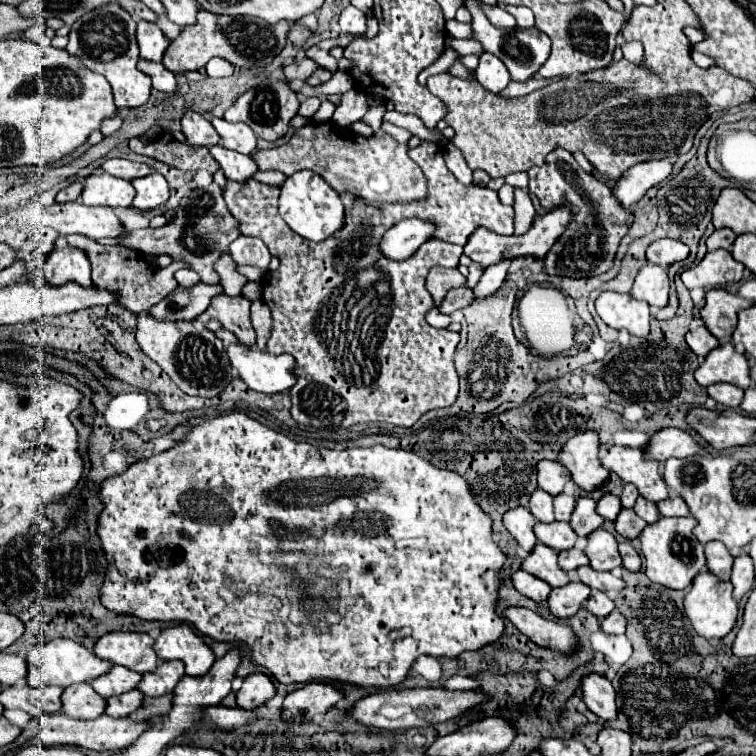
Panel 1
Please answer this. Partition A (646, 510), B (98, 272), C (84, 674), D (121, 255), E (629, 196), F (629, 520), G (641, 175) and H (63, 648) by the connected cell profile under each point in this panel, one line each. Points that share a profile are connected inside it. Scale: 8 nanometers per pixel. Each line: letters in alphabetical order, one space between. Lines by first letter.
A
B D
C H
E G
F

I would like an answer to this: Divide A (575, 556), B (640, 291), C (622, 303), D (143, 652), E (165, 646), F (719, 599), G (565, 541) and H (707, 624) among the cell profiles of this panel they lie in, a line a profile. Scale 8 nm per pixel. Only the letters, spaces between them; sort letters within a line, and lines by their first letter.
A
B
C
D
E
F H
G

